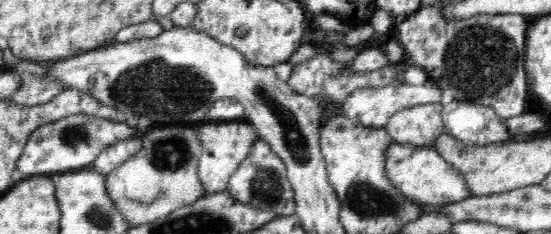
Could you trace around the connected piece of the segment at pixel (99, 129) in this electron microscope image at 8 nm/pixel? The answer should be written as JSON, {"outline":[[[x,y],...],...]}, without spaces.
{"outline":[[[87,114],[65,116],[61,120],[35,129],[28,139],[20,160],[16,163],[17,170],[27,176],[55,174],[55,172],[81,171],[93,165],[105,147],[112,146],[121,140],[142,135],[137,129],[126,123],[114,122]]]}

